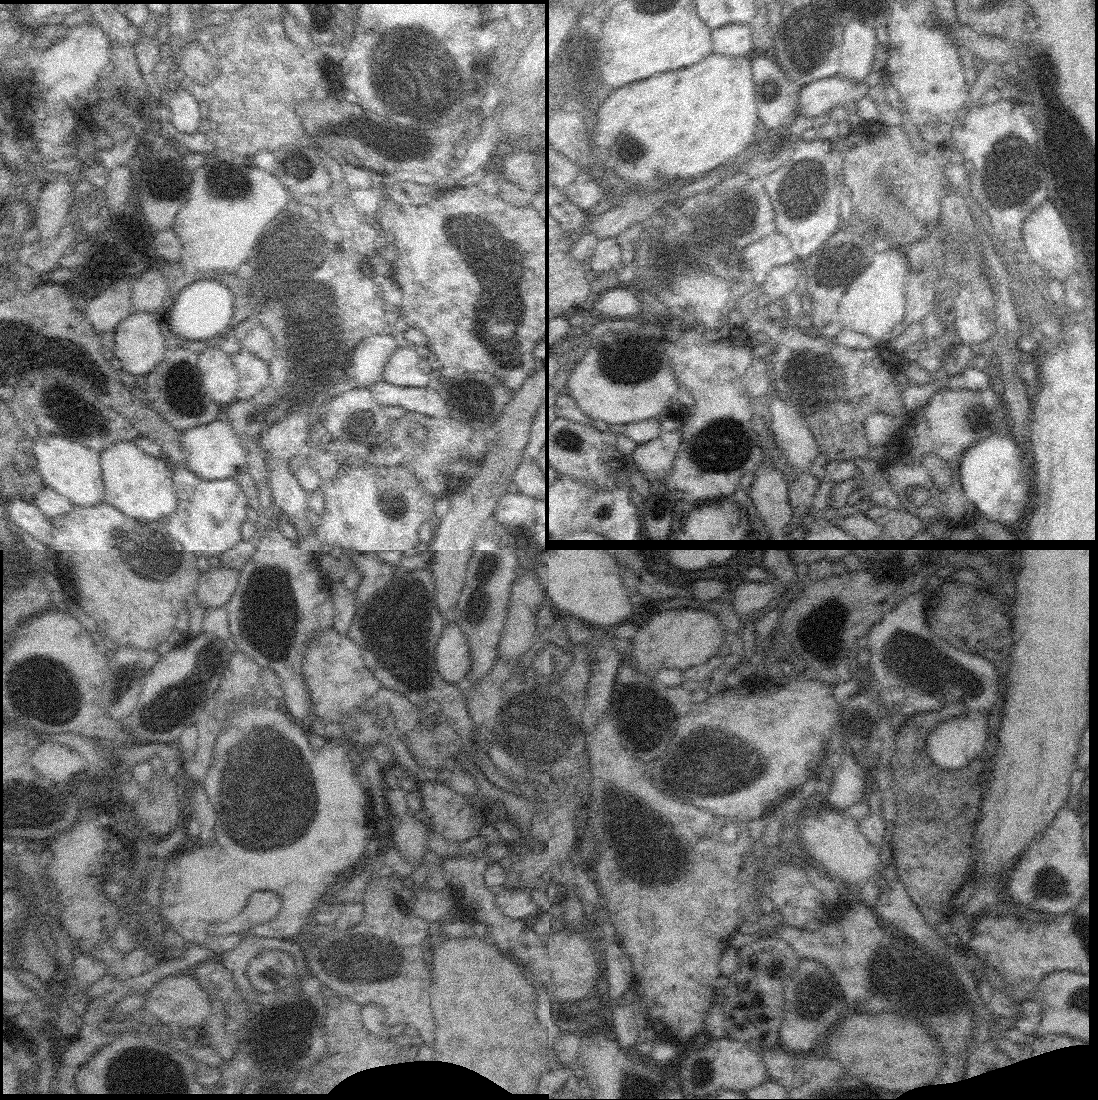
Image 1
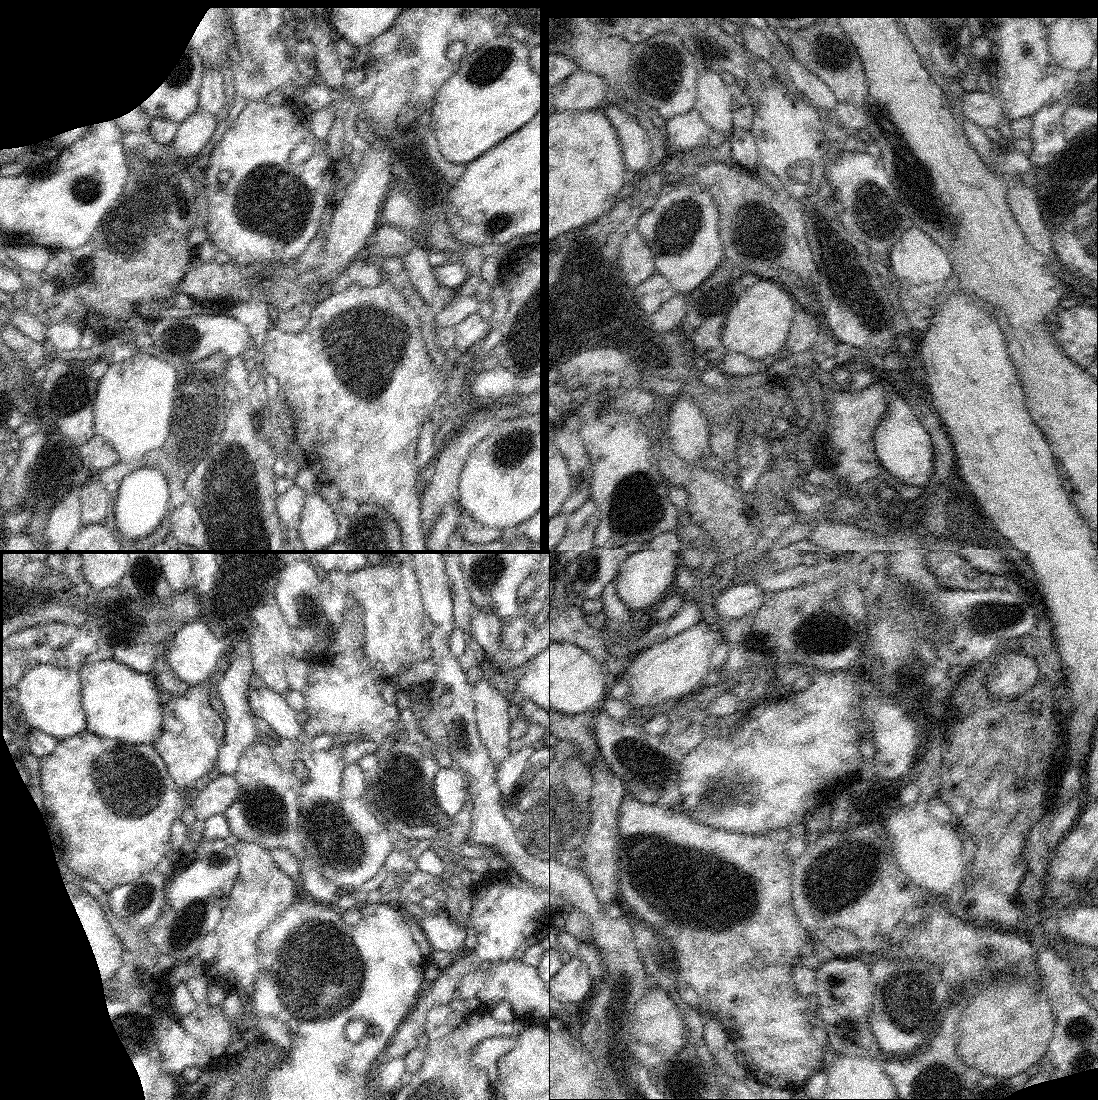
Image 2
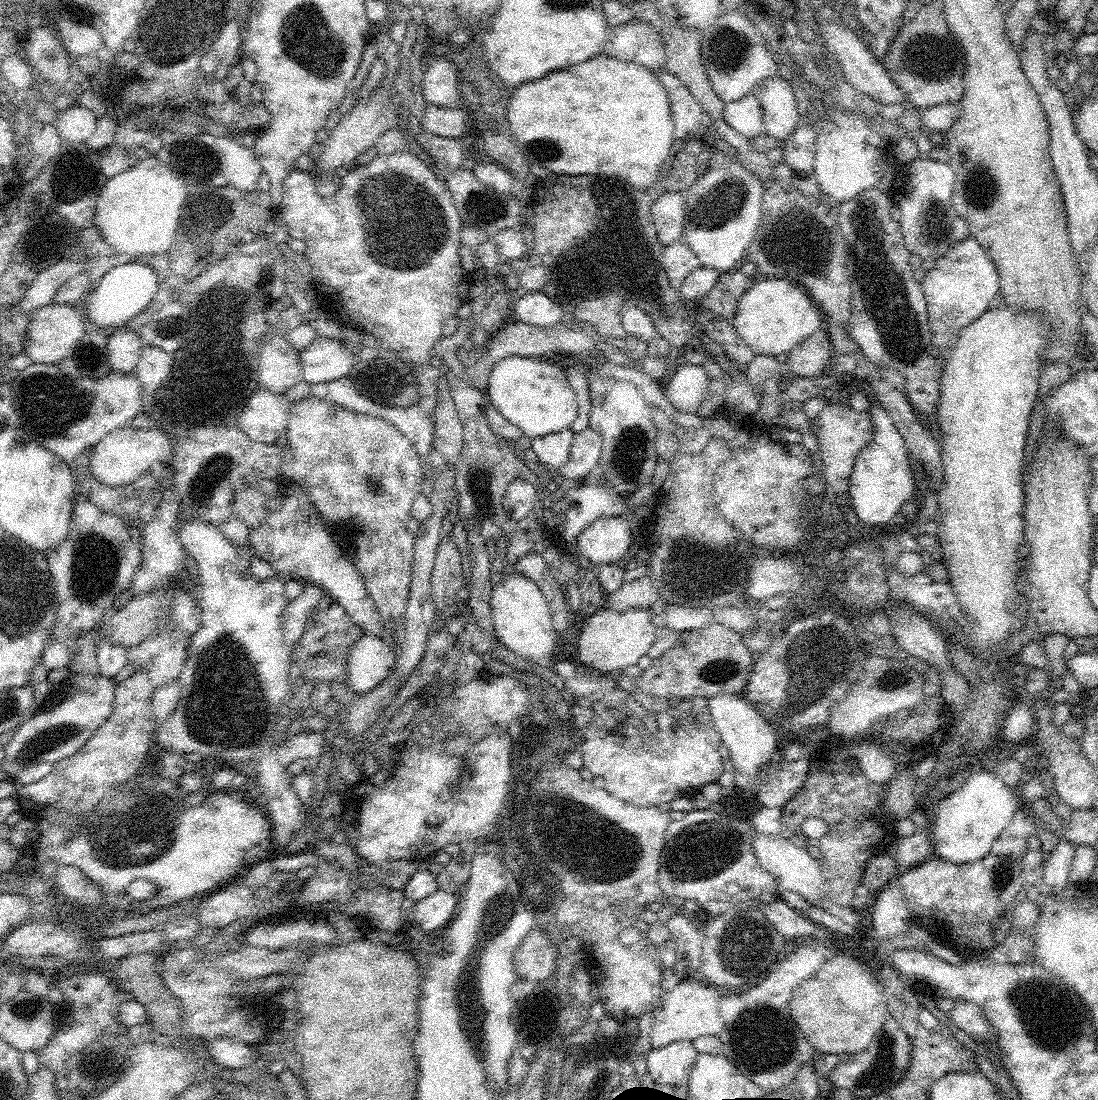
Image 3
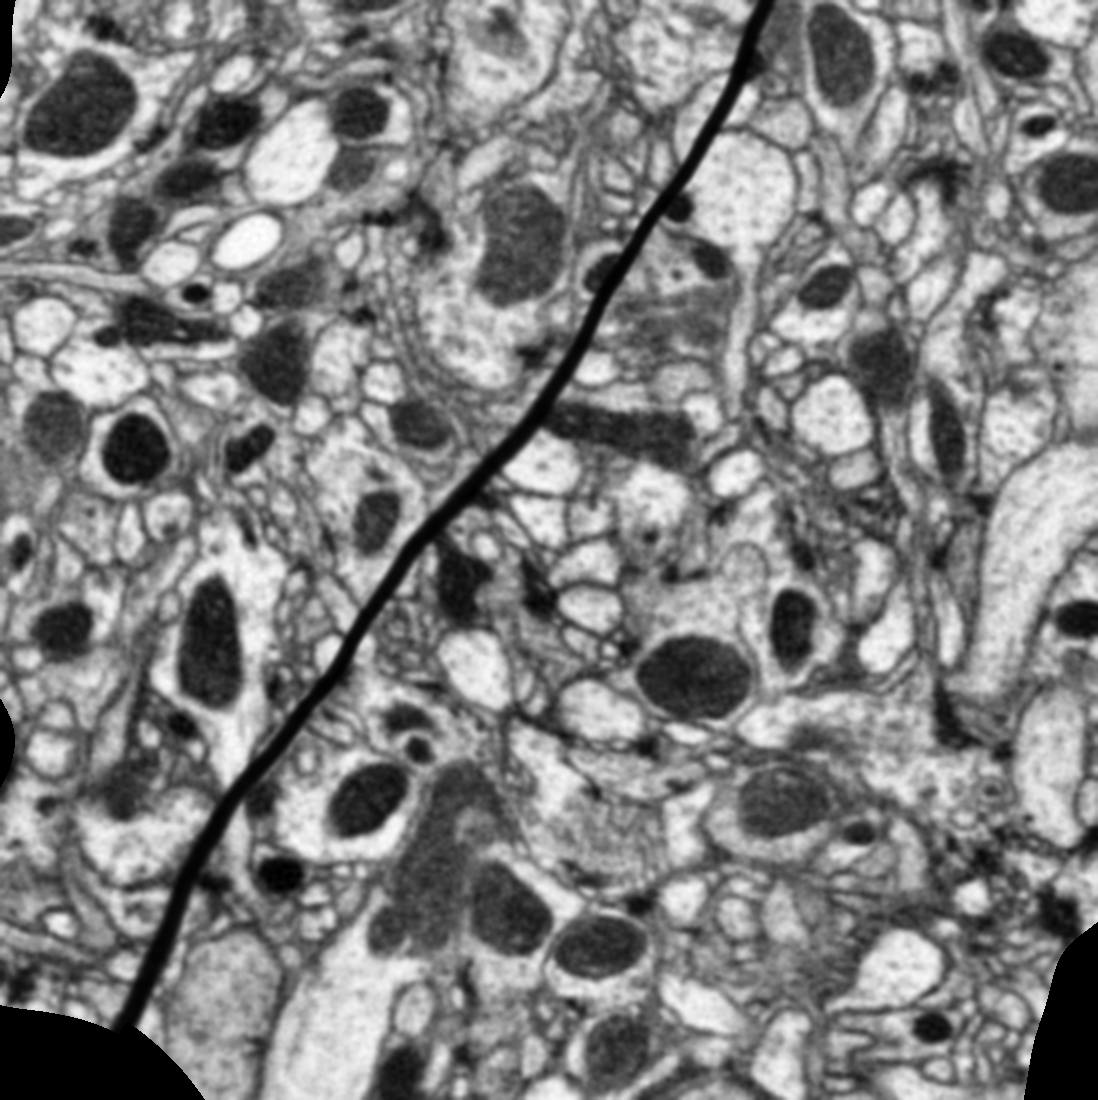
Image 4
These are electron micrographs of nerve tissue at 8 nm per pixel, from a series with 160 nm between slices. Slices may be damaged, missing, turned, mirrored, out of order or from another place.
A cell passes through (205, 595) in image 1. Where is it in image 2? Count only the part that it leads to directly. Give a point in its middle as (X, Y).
(216, 799)

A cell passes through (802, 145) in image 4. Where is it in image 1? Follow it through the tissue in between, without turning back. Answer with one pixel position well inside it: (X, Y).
(729, 39)

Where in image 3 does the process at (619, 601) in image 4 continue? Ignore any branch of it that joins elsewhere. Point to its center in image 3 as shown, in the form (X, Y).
(605, 541)

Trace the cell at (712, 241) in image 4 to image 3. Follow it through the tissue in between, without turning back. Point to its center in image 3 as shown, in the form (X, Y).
(608, 117)

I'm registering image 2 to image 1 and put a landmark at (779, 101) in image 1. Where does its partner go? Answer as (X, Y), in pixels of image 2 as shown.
(637, 147)

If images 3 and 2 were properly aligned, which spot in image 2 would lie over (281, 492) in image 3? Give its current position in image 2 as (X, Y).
(329, 669)

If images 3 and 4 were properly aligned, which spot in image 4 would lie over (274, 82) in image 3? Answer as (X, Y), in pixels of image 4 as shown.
(464, 57)

